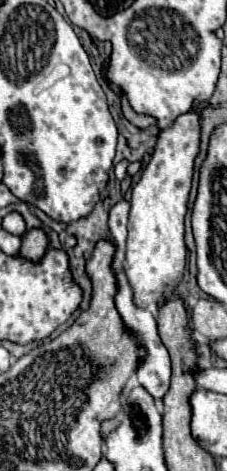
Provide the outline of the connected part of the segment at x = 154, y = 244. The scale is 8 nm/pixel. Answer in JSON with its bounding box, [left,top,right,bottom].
[124,111,200,309]

